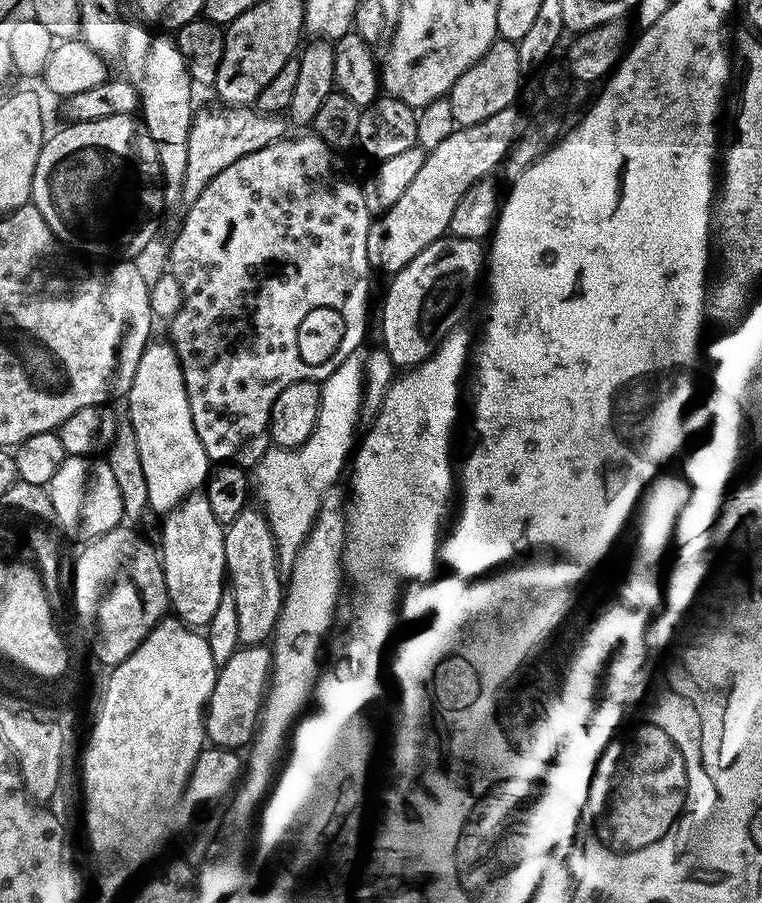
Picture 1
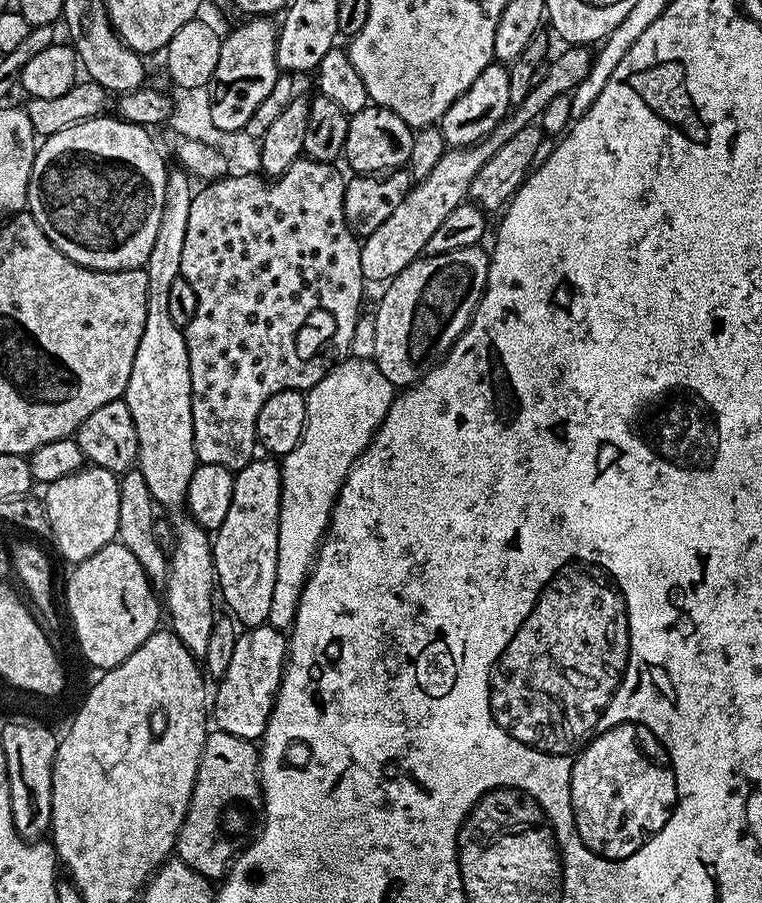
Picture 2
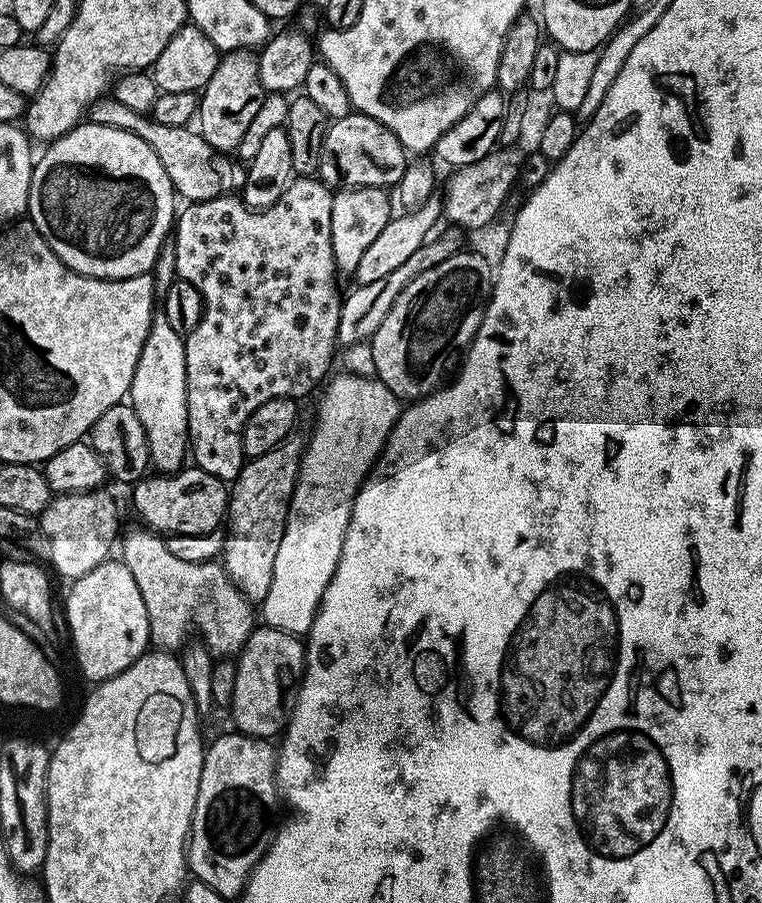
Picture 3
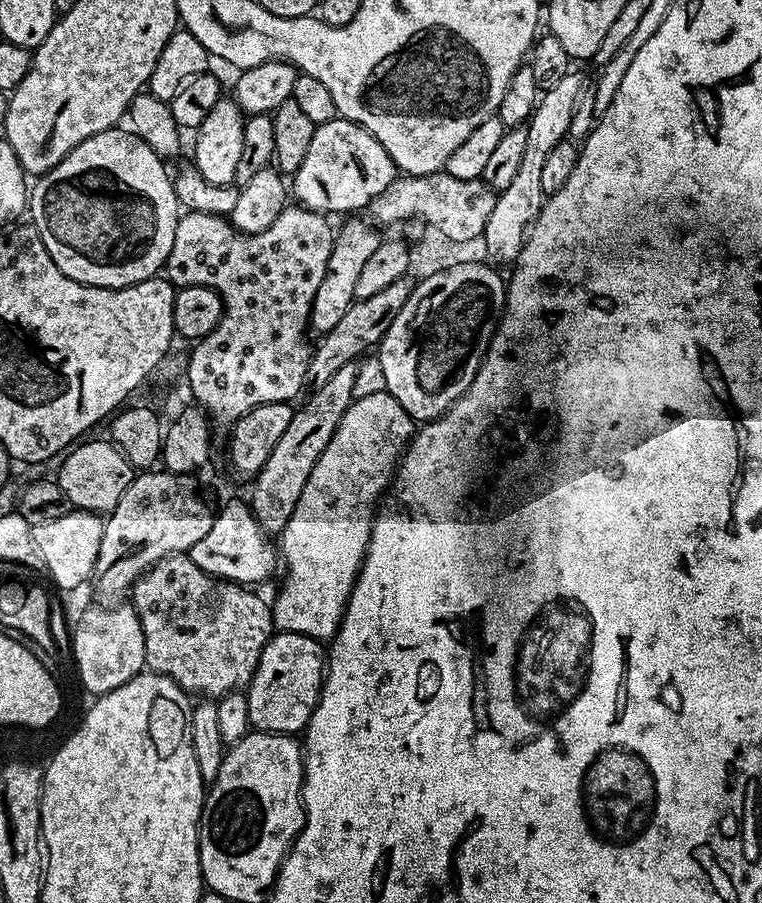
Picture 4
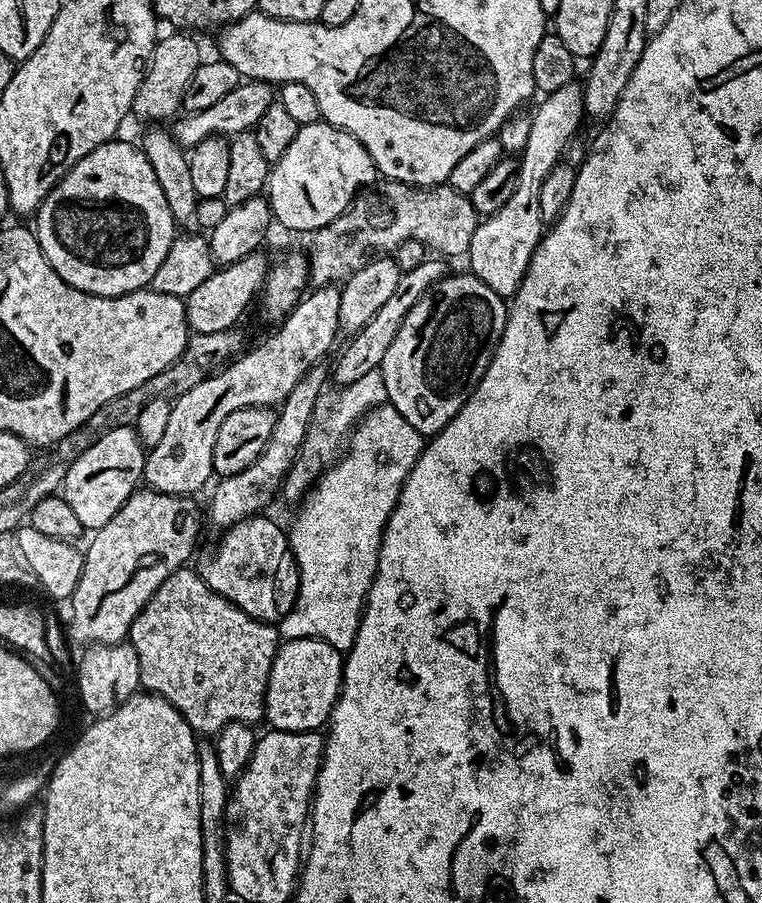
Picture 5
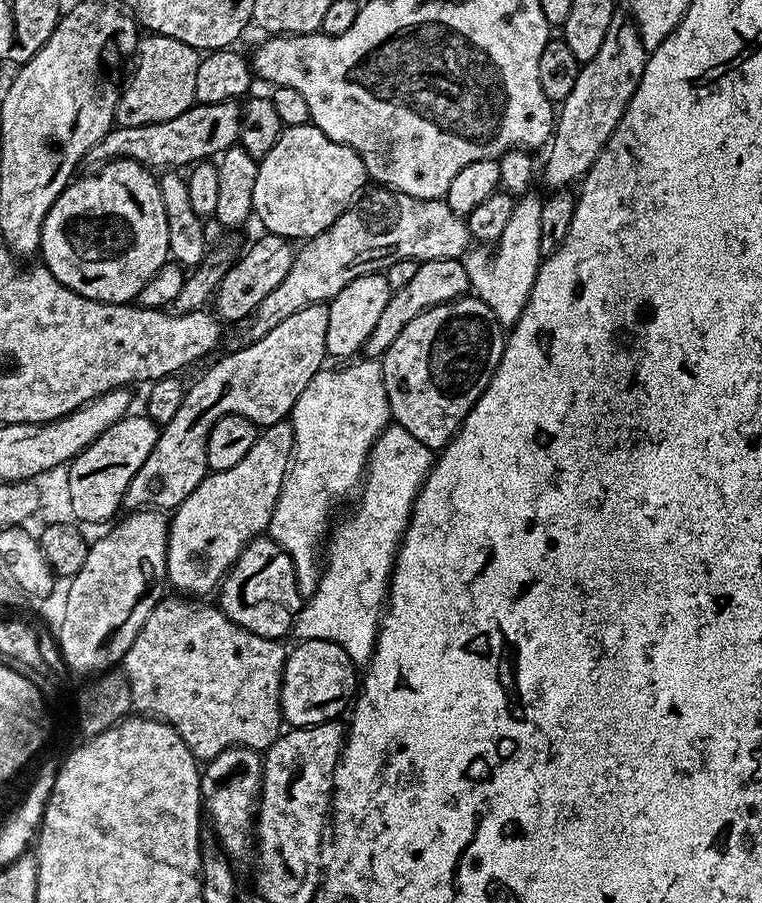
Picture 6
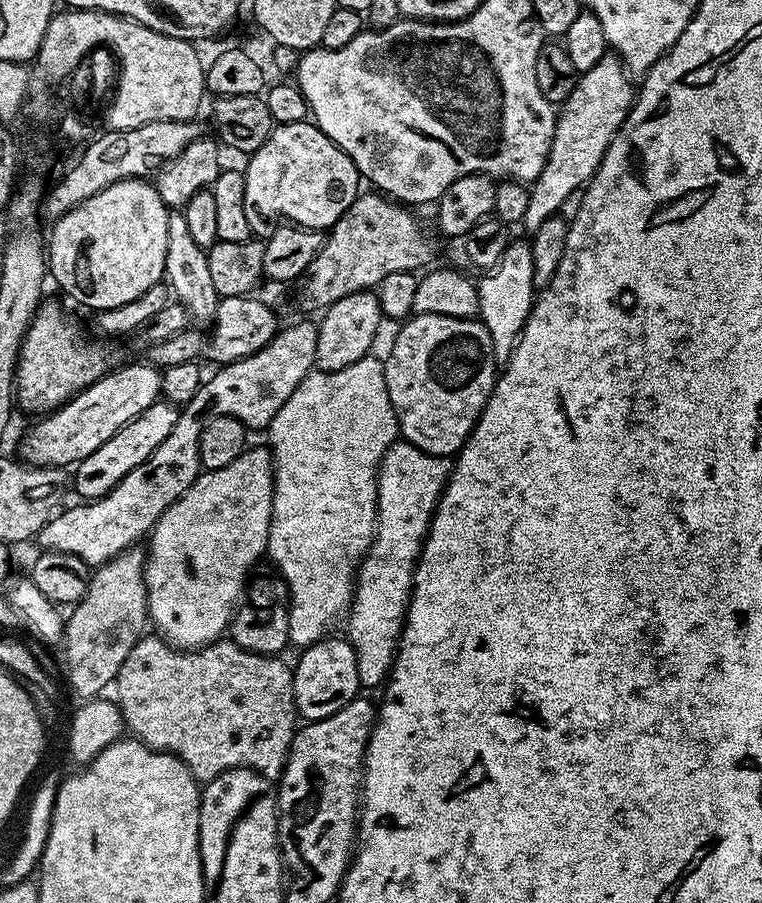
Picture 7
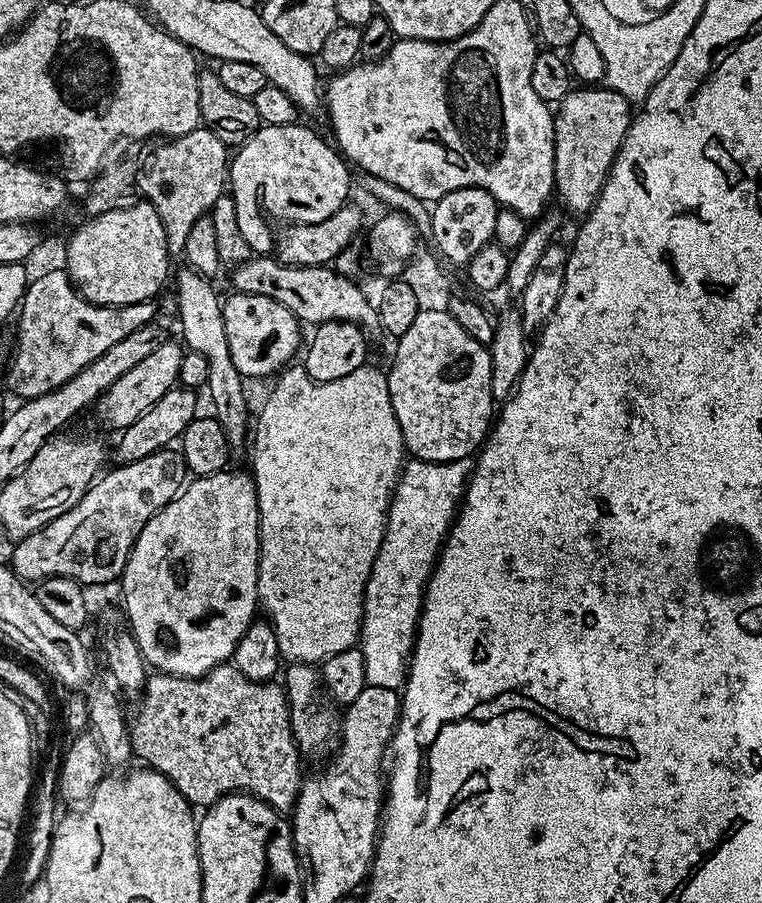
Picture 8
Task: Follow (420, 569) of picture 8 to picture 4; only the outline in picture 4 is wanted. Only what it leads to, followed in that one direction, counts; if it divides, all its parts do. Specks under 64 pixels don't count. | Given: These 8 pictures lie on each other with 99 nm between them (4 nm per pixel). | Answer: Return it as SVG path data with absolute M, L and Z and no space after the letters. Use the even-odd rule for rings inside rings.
M386 390L379 391L368 392L365 396L357 395L346 414L342 414L342 422L338 422L338 430L334 430L330 446L326 446L326 450L322 450L322 458L314 462L314 470L310 470L310 478L306 478L306 486L302 486L298 506L294 506L294 514L290 514L290 522L286 522L279 537L282 564L288 567L284 585L276 601L273 599L270 604L272 622L279 631L306 634L328 642L340 628L344 607L348 604L352 587L356 585L362 557L368 549L374 509L393 479L398 461L414 435L412 416L406 414L406 410L402 410L402 406L398 406L396 399Z

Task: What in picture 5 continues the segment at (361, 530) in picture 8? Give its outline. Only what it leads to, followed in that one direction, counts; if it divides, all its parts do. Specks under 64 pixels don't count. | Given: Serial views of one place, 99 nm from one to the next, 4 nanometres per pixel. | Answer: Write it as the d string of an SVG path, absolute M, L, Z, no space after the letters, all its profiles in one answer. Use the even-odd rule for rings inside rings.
M379 368L370 370L370 374L358 378L358 382L350 382L336 391L340 392L334 393L333 396L322 395L314 406L310 426L306 430L304 445L300 447L300 455L292 464L282 485L282 496L288 500L303 501L312 485L319 480L321 472L341 455L342 445L347 441L352 429L359 424L361 418L369 410L385 403L388 399L386 382L382 378Z

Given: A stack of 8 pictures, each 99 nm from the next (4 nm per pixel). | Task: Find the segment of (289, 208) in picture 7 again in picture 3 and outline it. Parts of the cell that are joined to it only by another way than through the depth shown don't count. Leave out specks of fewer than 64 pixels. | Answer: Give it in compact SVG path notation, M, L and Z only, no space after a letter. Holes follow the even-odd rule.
M353 111L329 123L328 133L322 142L318 176L333 190L360 187L388 190L400 181L409 163L409 153L389 128L374 118Z

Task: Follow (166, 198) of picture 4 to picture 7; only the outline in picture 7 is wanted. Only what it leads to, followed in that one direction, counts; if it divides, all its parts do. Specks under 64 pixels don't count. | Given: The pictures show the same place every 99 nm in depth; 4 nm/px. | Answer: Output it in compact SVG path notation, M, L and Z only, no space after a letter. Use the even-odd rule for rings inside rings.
M147 179L106 186L51 225L52 237L46 240L46 268L51 279L56 279L70 299L96 312L134 302L164 280L169 211L156 193L155 183Z

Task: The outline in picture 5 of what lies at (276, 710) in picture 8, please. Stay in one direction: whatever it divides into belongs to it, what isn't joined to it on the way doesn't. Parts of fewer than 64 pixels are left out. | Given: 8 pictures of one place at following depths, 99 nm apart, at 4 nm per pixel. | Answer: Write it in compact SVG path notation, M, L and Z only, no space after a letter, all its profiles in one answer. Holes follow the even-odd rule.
M181 566L142 606L138 618L128 627L127 639L138 654L140 686L145 693L166 698L182 714L193 732L215 734L230 722L259 725L264 720L264 695L282 637L275 623L250 618L222 594L210 590L199 571Z

